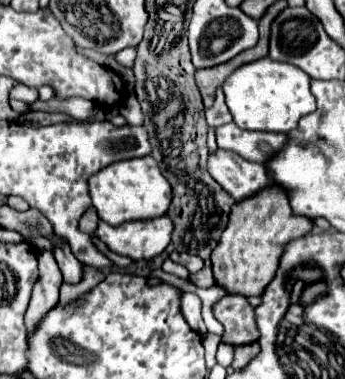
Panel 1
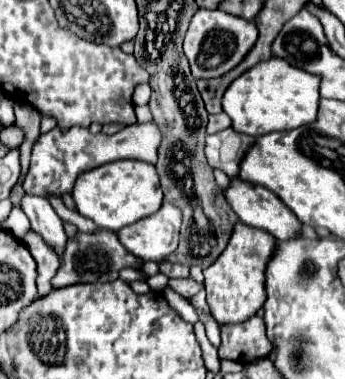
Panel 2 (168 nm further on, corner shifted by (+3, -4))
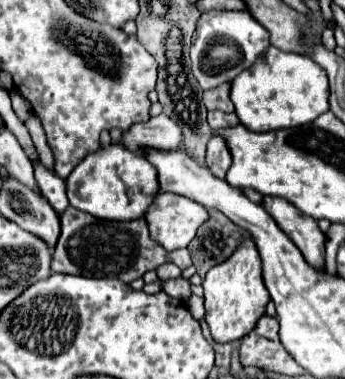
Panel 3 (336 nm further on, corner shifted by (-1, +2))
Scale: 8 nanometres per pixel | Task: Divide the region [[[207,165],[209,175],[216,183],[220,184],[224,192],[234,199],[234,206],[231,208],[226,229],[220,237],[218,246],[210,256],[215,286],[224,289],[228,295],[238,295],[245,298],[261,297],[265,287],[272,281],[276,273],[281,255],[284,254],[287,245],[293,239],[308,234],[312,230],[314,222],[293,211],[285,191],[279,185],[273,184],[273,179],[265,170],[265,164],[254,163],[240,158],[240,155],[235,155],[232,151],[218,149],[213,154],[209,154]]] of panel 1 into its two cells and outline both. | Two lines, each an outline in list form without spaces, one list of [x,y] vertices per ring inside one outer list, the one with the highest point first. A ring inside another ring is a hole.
[[[218,149],[209,154],[207,165],[209,175],[234,202],[253,197],[273,185],[273,179],[265,170],[265,164],[240,158],[240,155],[235,155],[232,151]]]
[[[273,184],[266,190],[259,191],[253,197],[248,197],[241,202],[234,202],[229,220],[220,237],[218,246],[211,252],[211,269],[215,279],[215,286],[221,287],[228,295],[241,297],[261,297],[265,287],[272,281],[278,269],[281,255],[293,239],[304,237],[313,228],[314,222],[304,215],[293,211],[290,200],[279,185]]]

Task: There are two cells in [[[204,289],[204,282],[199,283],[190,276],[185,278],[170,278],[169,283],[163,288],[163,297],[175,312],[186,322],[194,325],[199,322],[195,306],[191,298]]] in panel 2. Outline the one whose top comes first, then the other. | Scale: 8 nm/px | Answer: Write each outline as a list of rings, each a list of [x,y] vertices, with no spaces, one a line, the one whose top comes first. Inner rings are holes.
[[[190,276],[185,278],[170,278],[168,284],[175,290],[175,292],[179,293],[179,295],[190,300],[204,289],[204,282],[199,283]]]
[[[169,284],[163,288],[162,292],[167,304],[170,305],[183,320],[191,323],[191,325],[199,322],[197,311],[195,310],[195,306],[191,303],[190,299],[185,299],[185,297],[179,295],[179,293],[175,292]]]

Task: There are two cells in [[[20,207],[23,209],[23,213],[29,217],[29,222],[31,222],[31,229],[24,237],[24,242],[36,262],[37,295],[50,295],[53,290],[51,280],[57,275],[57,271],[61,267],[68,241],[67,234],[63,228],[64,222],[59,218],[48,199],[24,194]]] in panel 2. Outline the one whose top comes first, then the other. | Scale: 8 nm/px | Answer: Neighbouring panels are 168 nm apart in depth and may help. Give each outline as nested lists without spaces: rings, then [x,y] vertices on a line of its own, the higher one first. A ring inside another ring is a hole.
[[[24,194],[20,207],[29,217],[30,231],[39,235],[46,246],[57,254],[58,259],[63,260],[68,237],[63,228],[64,222],[59,218],[49,200]]]
[[[33,231],[27,233],[24,242],[36,262],[37,295],[50,295],[53,290],[51,280],[57,275],[62,260],[59,260],[57,254],[54,254],[50,247],[46,246],[45,241]]]

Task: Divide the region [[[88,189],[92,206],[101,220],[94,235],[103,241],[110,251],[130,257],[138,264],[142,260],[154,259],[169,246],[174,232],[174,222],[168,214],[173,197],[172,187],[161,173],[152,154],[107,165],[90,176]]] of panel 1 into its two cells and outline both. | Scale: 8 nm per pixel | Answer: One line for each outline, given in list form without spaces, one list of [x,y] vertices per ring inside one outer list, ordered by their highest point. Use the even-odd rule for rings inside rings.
[[[152,154],[107,165],[90,176],[88,189],[92,206],[96,209],[99,219],[112,226],[167,215],[173,197],[172,187],[161,173]]]
[[[167,213],[159,218],[127,221],[119,226],[101,220],[94,235],[110,251],[130,257],[138,264],[163,253],[171,242],[173,232],[174,222]]]

